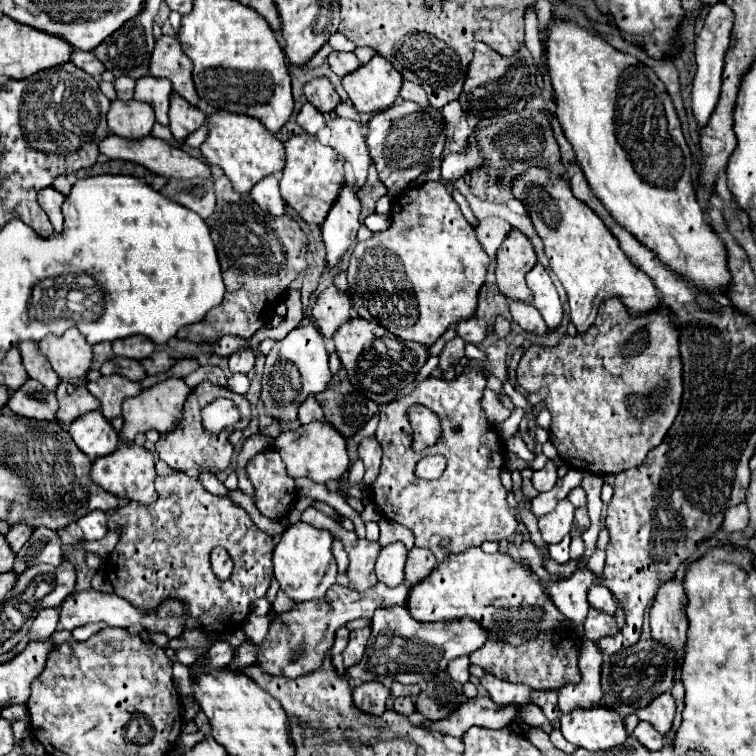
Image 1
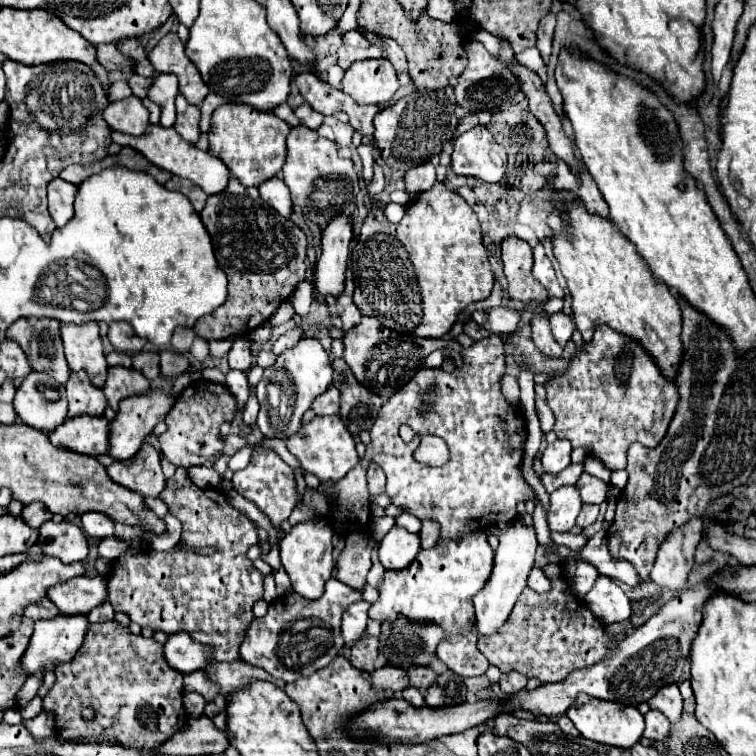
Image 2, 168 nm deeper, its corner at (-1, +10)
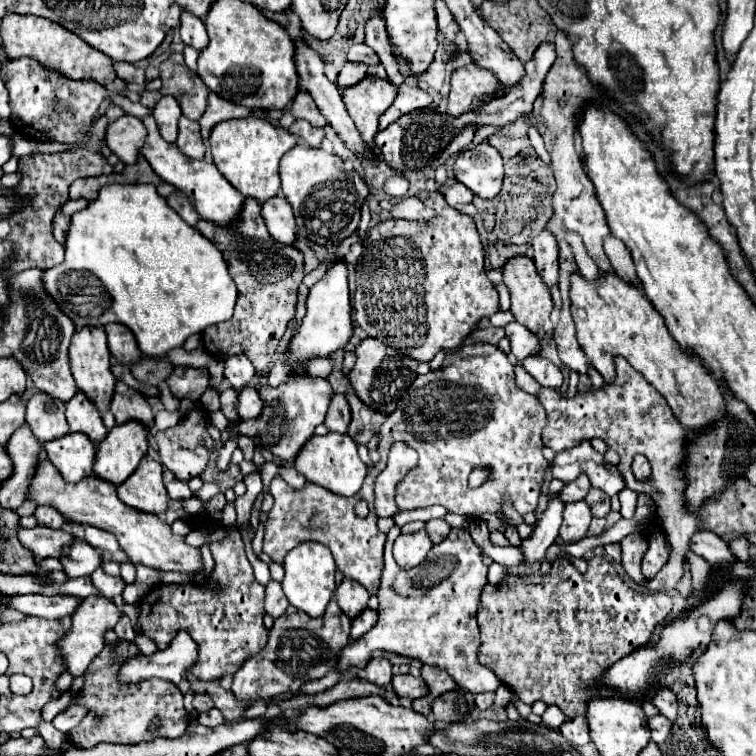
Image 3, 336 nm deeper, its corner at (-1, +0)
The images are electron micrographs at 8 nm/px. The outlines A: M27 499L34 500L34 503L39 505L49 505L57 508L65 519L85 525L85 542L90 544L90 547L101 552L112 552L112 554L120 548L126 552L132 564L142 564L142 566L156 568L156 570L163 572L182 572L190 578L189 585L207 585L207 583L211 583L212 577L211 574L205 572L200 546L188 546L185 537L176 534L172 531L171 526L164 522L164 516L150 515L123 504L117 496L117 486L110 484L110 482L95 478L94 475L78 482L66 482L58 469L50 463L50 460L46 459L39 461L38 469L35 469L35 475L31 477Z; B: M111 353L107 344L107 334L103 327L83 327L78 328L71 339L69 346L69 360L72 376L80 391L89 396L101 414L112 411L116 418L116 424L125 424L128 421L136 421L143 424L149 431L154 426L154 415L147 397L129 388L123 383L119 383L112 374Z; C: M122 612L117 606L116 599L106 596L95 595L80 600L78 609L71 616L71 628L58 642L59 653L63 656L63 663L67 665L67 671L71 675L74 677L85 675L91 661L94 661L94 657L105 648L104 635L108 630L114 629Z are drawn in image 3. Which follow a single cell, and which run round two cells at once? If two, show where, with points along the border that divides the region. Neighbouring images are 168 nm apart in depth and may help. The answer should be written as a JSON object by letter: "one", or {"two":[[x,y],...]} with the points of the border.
{"A":{"two":[[86,526],[93,525],[109,531],[120,547]]},"B":{"two":[[118,382],[114,387],[110,400],[110,409]]},"C":"one"}

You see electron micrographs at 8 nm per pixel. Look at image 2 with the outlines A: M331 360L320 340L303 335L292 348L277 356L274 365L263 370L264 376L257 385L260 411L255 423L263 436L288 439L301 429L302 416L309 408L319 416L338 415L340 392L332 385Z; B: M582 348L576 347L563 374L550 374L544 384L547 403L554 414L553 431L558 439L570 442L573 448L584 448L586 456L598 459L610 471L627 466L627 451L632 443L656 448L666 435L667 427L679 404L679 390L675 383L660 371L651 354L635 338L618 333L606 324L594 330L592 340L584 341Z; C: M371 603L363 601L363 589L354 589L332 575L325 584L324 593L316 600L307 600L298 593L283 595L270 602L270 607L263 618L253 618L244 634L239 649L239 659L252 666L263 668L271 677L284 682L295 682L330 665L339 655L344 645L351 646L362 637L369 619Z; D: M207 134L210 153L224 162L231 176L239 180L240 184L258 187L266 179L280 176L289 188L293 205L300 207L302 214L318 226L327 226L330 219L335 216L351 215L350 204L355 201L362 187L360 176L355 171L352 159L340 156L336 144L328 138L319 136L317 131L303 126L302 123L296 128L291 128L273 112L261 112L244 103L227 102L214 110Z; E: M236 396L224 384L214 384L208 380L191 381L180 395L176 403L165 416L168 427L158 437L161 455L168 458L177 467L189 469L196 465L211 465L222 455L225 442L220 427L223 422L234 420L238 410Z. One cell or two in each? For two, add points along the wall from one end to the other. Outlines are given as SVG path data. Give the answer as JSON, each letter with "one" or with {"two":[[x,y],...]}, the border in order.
{"A":{"two":[[331,385],[311,402],[311,407]]},"B":"one","C":{"two":[[362,601],[353,602],[342,613],[340,633],[345,644]]},"D":{"two":[[291,128],[285,139],[286,157],[281,166],[280,175]]},"E":"one"}

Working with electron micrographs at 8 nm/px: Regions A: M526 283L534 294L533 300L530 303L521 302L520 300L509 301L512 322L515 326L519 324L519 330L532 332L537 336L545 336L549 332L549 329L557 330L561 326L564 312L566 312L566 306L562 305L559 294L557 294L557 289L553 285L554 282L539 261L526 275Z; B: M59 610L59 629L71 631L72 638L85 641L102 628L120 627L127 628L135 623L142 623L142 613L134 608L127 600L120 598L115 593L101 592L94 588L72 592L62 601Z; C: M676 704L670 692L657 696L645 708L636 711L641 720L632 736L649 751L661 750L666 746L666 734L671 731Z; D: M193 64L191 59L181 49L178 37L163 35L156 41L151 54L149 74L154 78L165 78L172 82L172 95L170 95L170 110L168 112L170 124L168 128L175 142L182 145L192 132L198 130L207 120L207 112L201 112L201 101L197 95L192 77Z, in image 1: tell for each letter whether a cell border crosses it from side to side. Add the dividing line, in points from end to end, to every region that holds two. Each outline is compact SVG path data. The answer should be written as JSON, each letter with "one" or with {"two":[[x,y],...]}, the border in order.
{"A":{"two":[[529,303],[537,310],[541,319],[550,328]]},"B":{"two":[[104,626],[101,623],[84,624],[75,627],[71,631]]},"C":{"two":[[641,721],[648,721],[665,737]]},"D":{"two":[[173,91],[180,94],[193,105],[199,106]]}}

